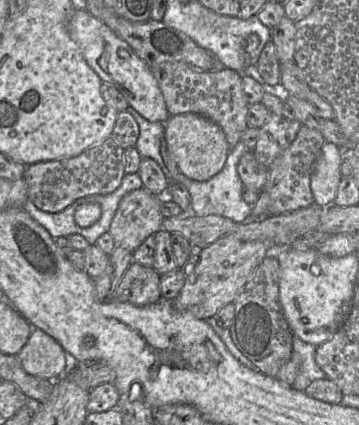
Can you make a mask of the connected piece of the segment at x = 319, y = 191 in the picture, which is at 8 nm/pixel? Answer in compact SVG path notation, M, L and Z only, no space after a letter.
M325 143L311 174L311 191L314 204L327 207L334 204L341 176L342 150Z

